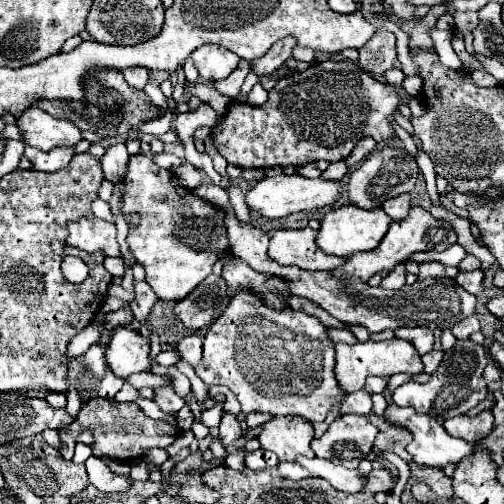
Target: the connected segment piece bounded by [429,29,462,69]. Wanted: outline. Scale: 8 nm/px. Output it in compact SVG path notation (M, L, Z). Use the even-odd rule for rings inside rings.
M432 29L429 35L434 39L434 47L436 47L439 61L447 68L462 68L462 63L451 45L450 31Z

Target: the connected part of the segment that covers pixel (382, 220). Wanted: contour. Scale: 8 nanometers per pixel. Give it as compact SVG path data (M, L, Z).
M342 205L342 207L326 213L324 219L320 221L320 231L318 231L318 237L316 237L316 245L324 253L338 255L338 257L348 257L348 255L358 253L358 251L372 251L372 249L378 247L378 243L386 235L386 231L390 227L390 221L392 219L380 207L372 209L372 211L366 211L366 209L358 209L358 207L352 207L352 205Z

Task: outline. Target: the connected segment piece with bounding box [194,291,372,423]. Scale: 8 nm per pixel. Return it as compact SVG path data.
M238 291L226 311L208 327L208 333L204 337L204 355L198 363L196 375L206 385L224 385L228 387L242 405L242 413L270 413L270 415L290 415L298 413L310 423L320 423L326 419L328 409L340 401L340 397L346 397L342 403L342 413L358 413L366 415L372 409L370 395L360 389L356 393L344 395L340 393L340 387L334 379L334 347L326 335L324 325L294 309L274 311L260 303L258 295L252 295L248 291Z

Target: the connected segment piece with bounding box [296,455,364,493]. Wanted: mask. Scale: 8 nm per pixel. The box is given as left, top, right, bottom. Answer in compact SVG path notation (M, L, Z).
M302 457L296 459L298 465L302 465L304 469L308 469L310 473L314 473L316 477L322 477L326 479L334 489L338 491L346 491L346 493L354 493L354 491L360 491L364 487L364 479L360 477L360 473L354 469L354 471L348 471L328 459L308 459L308 457Z

